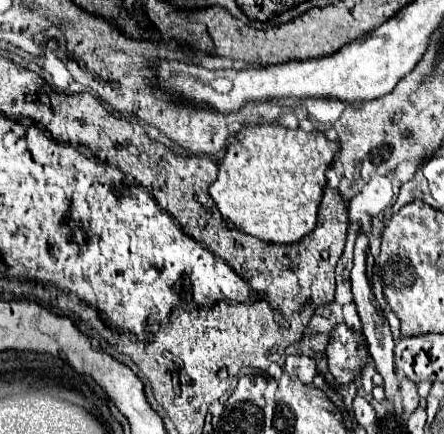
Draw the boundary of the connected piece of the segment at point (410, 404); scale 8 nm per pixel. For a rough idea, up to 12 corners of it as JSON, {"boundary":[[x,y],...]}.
{"boundary":[[400,380],[404,416],[418,408],[418,384]]}

